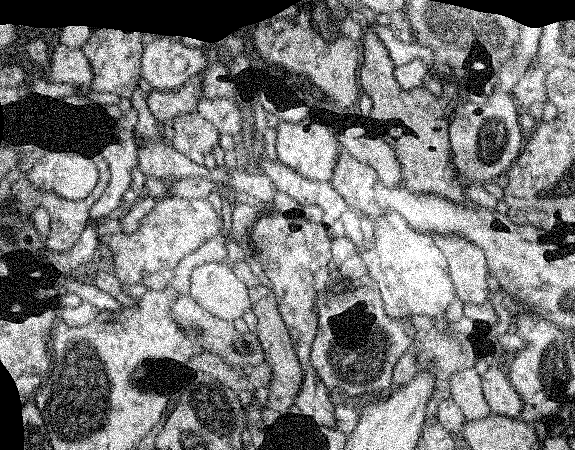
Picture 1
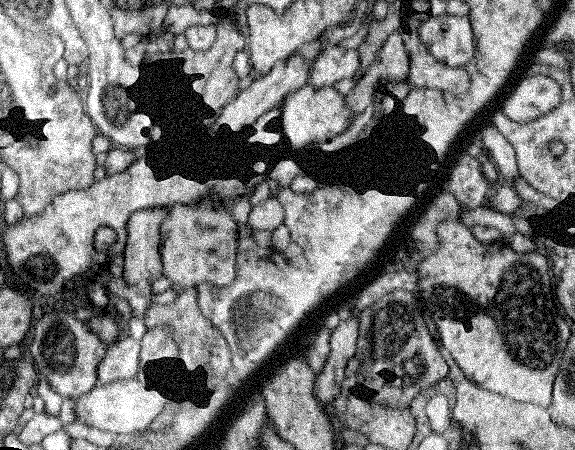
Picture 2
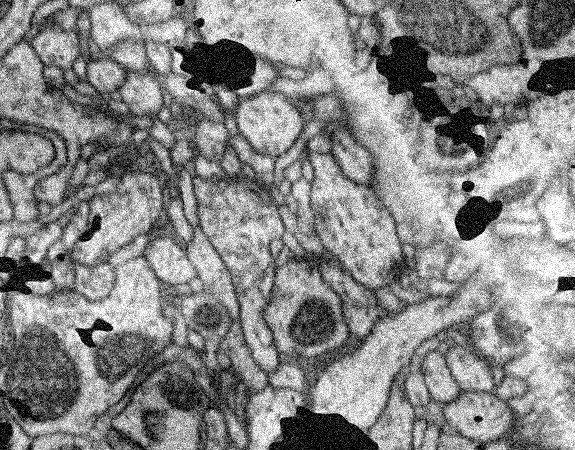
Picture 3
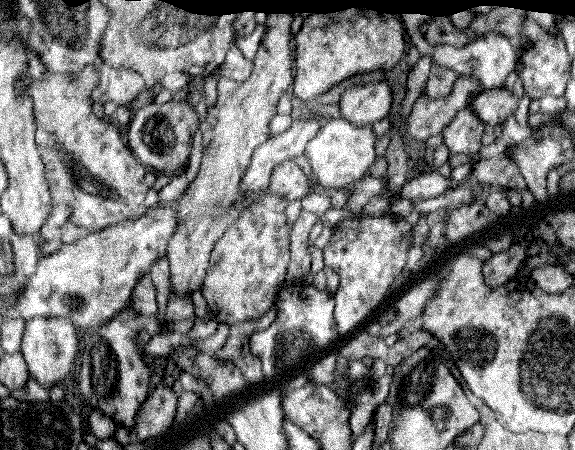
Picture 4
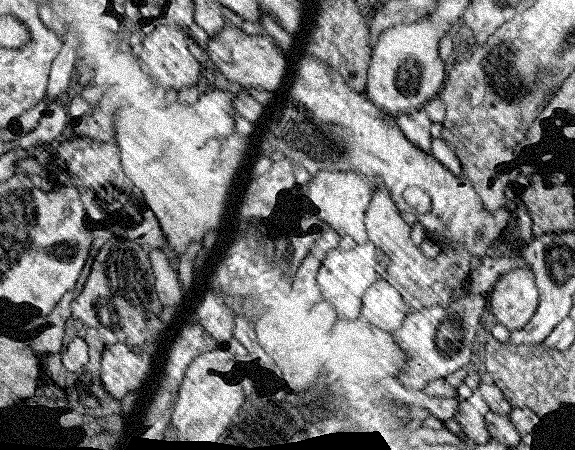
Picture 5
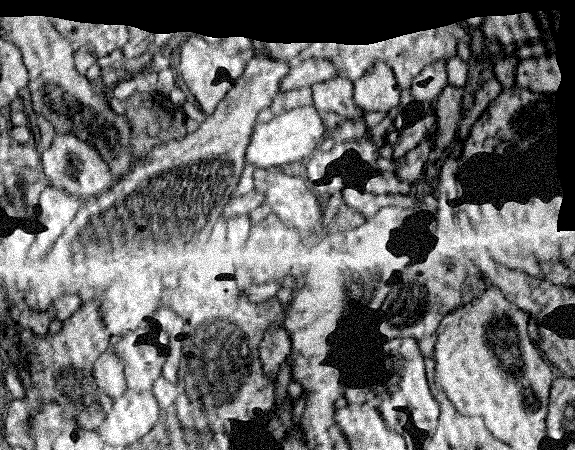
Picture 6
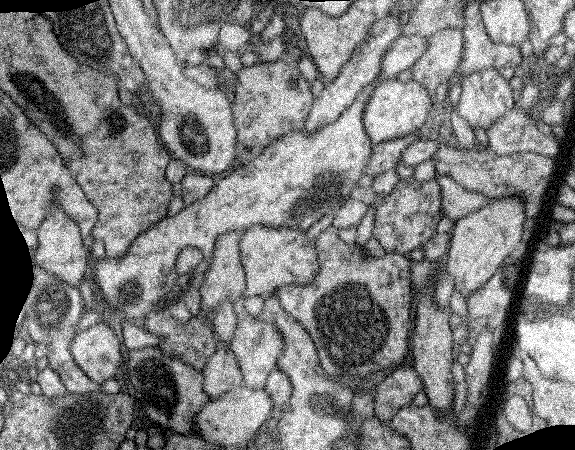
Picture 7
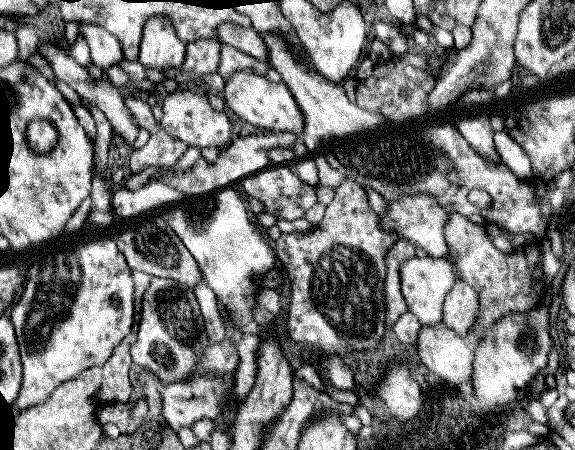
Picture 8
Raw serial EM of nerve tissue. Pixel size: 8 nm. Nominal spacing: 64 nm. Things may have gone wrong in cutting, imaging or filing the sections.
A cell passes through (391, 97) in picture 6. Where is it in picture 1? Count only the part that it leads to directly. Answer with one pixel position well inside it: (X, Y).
(166, 64)

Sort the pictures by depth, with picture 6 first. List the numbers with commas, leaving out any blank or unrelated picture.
6, 8, 5, 7, 2, 1, 4, 3

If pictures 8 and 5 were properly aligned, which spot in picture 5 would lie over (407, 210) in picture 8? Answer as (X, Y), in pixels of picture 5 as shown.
(335, 197)

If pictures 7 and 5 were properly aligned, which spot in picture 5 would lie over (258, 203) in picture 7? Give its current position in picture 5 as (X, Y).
(353, 139)

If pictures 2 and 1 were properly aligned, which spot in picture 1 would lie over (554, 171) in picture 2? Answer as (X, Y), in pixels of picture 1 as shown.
(45, 242)

